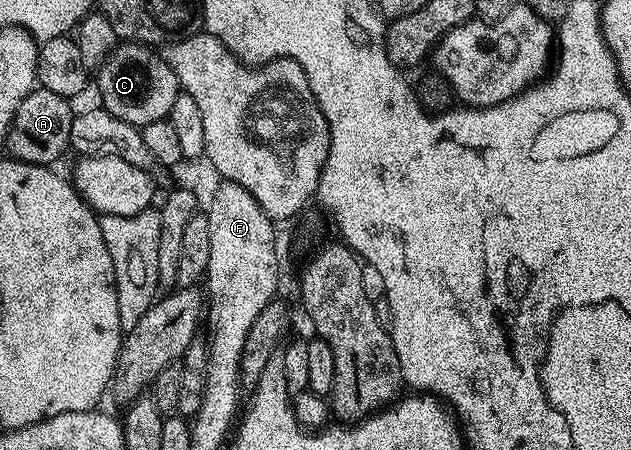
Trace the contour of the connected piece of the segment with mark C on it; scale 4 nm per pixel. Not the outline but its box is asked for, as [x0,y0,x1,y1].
[94,42,182,129]

